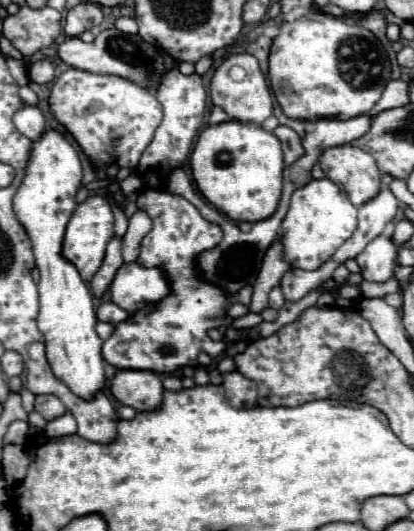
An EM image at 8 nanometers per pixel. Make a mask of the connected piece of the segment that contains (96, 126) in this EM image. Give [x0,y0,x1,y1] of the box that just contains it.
[48,68,162,170]

